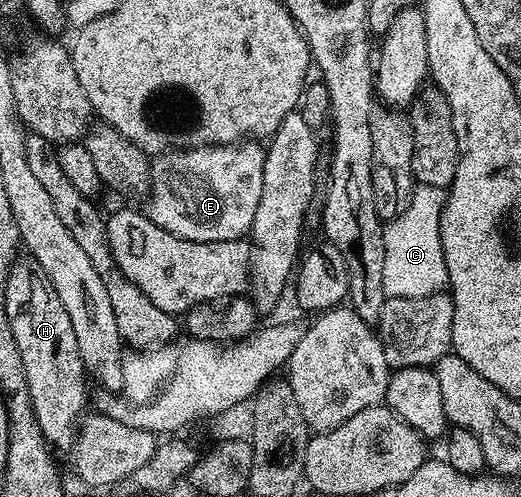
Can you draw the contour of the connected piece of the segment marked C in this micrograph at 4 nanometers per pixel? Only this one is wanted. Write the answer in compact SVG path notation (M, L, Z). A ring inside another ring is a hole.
M418 185L407 208L384 223L383 292L386 298L426 298L440 294L449 281L441 247L441 210L446 191L440 186Z

